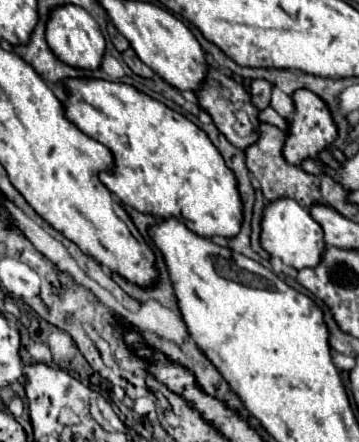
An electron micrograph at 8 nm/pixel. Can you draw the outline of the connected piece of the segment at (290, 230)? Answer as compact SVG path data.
M279 199L265 209L265 217L261 221L261 245L269 255L279 257L285 265L291 265L297 271L317 267L327 249L321 225L293 199Z

